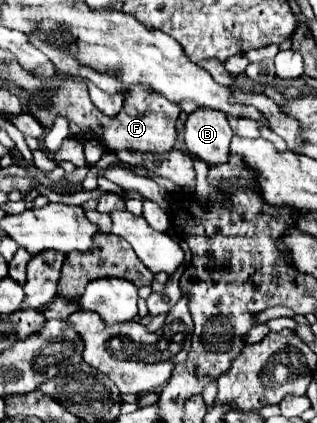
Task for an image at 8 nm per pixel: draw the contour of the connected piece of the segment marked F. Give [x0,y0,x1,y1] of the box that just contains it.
[27,77,181,153]

